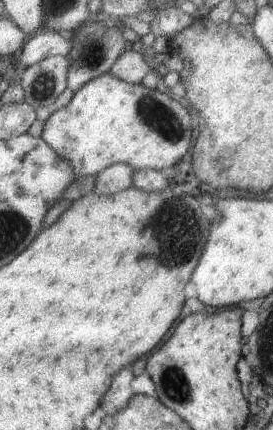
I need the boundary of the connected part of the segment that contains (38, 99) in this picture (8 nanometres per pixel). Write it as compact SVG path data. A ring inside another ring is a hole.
M48 56L27 68L20 80L25 101L36 109L57 108L56 100L69 87L70 64L68 56Z

